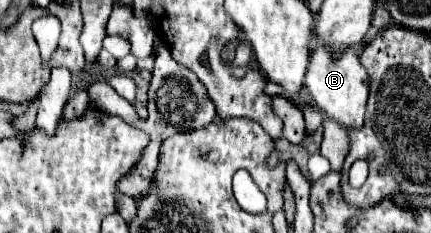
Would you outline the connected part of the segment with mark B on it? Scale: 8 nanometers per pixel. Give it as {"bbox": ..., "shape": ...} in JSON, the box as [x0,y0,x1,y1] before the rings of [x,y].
{"bbox":[305,46,369,128],"shape":[[[317,46],[309,56],[305,86],[313,96],[315,106],[331,120],[339,122],[345,128],[361,128],[365,116],[365,104],[369,96],[369,76],[359,64],[357,48],[343,50],[337,58],[331,56],[329,46]]]}

